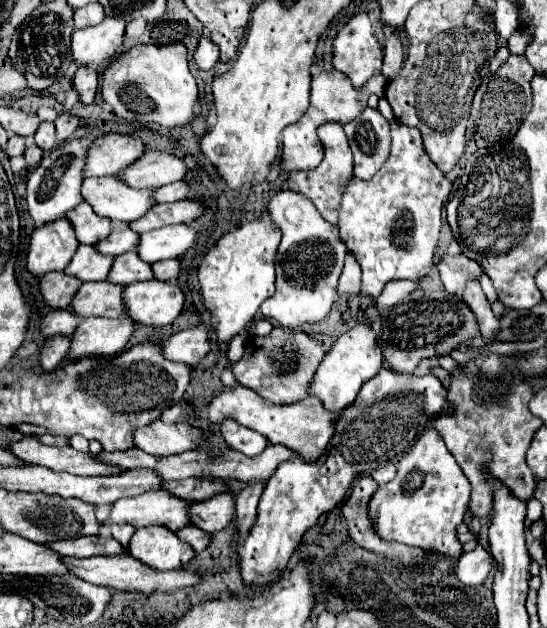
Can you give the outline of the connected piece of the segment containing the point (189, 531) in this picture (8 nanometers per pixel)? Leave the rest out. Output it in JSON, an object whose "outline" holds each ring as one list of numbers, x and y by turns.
{"outline":[[193,526,181,528,181,532,175,532,175,534,177,534,177,538,179,538,181,542,187,542,195,552,205,550,207,544,209,544,209,538,211,538,207,532,199,530,199,528,193,528]]}

